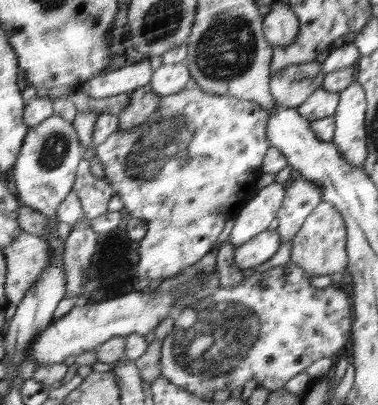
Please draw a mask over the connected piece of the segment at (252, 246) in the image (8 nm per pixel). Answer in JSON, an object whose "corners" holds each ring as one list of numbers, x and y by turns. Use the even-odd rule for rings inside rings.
{"corners":[[266,230,259,233,257,237,251,238,246,244,239,245,234,249,235,266,240,271,247,268,257,267,263,262,267,262,282,243,282,236,277,230]]}

